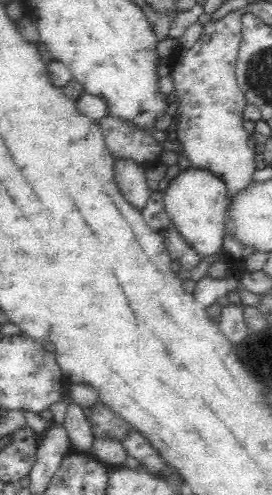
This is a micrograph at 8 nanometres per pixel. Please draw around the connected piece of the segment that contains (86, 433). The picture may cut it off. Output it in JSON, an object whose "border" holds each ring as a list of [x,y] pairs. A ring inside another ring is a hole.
{"border":[[[75,401],[70,403],[63,424],[67,428],[69,442],[73,444],[73,449],[79,453],[91,454],[94,435],[91,431],[91,424],[83,412],[83,407]]]}

